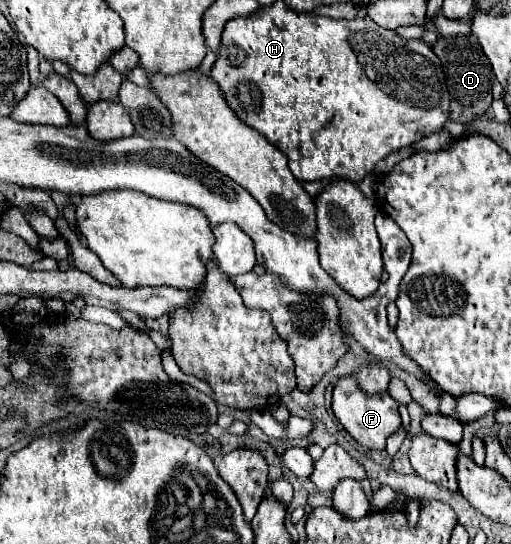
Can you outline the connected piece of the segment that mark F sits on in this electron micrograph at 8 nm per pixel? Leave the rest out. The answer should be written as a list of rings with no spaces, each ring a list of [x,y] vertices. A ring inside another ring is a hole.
[[[353,375],[339,377],[333,389],[333,413],[345,427],[345,431],[367,449],[385,449],[385,439],[401,427],[401,417],[397,411],[397,401],[389,397],[389,393],[369,395],[361,387],[357,387],[357,379]]]

